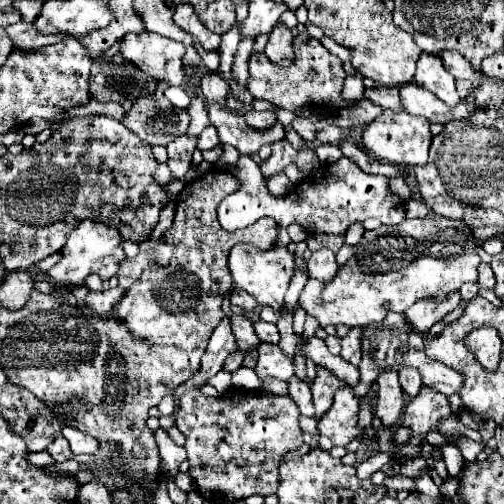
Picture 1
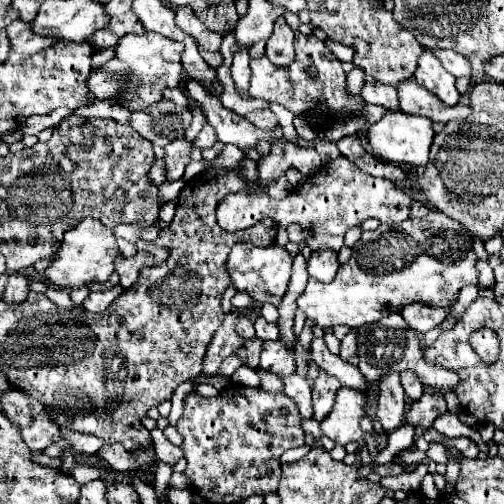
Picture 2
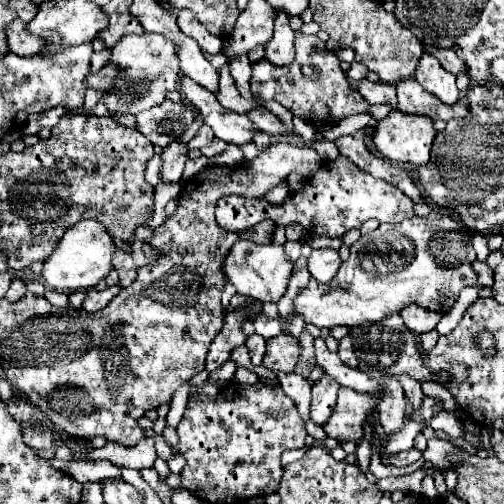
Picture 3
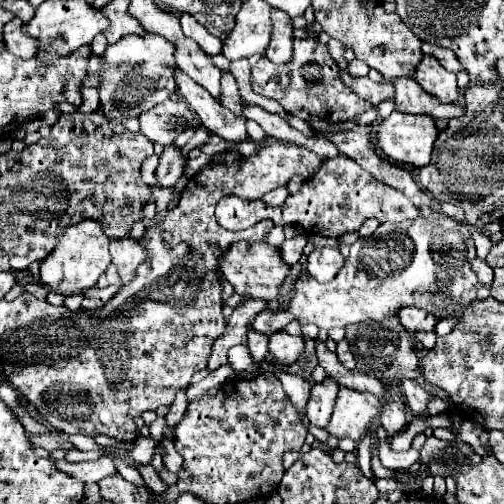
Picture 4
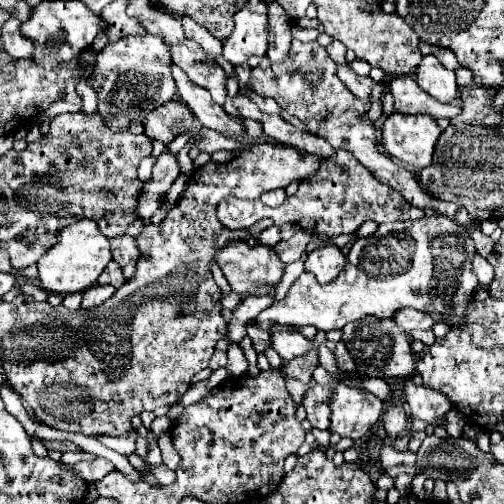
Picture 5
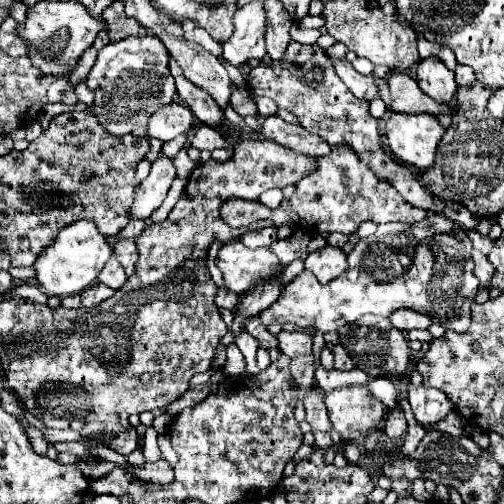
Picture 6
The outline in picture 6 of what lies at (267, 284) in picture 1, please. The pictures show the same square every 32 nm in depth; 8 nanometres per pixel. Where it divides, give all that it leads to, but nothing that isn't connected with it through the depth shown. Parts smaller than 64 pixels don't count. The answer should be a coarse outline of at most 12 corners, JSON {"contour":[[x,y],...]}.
{"contour":[[238,240],[220,248],[216,264],[228,290],[246,294],[280,274],[268,248]]}

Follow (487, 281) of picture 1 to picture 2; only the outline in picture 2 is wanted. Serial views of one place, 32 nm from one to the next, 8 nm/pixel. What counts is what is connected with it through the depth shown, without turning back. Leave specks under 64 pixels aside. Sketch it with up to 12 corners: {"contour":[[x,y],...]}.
{"contour":[[478,262],[478,286],[494,288],[494,274],[486,262]]}

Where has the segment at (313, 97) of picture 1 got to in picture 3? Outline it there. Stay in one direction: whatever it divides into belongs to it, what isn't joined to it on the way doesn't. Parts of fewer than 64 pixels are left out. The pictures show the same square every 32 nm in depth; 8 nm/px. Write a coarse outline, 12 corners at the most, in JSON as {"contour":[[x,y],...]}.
{"contour":[[296,36],[296,60],[252,65],[250,92],[324,130],[368,110],[336,54]]}

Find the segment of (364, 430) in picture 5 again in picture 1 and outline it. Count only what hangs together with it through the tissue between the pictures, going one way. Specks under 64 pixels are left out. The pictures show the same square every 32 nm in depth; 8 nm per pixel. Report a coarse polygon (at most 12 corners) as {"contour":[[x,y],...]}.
{"contour":[[350,386],[336,390],[318,432],[336,446],[360,436],[360,400]]}

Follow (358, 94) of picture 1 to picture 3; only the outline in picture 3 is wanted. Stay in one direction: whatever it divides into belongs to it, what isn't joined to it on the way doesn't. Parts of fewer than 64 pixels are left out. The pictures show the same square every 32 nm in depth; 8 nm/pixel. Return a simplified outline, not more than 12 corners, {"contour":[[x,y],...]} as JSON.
{"contour":[[354,62],[346,72],[350,88],[356,90],[358,82],[366,78],[364,64]]}

